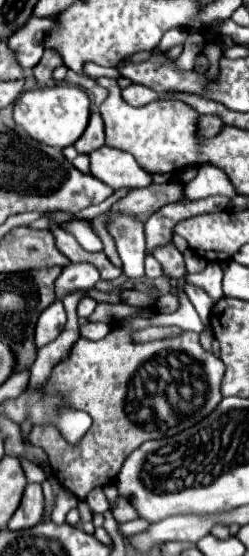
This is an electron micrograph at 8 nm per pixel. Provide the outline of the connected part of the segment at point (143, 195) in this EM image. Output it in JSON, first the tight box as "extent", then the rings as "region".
{"extent":[113,182,185,220],"region":[[[167,182],[167,184],[149,184],[145,188],[131,190],[125,198],[121,198],[117,204],[113,204],[113,212],[125,212],[133,214],[139,220],[147,220],[153,212],[157,212],[161,206],[169,202],[181,200],[185,194],[185,186],[179,182]]]}

